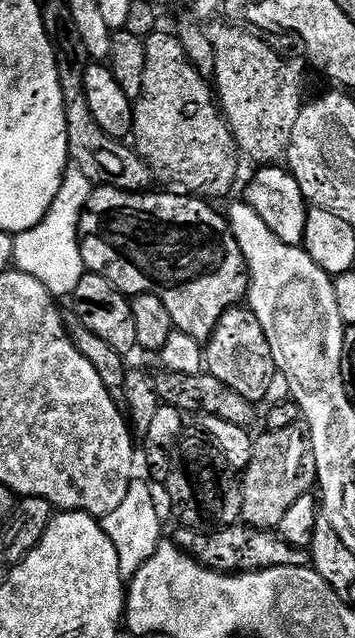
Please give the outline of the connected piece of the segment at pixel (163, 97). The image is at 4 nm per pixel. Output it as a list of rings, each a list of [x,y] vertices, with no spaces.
[[[152,32],[149,36],[145,35],[143,41],[146,50],[146,74],[142,78],[142,94],[134,101],[132,109],[136,153],[144,159],[159,183],[161,180],[168,184],[164,186],[175,186],[197,198],[226,195],[236,180],[238,149],[232,138],[232,131],[214,99],[213,89],[204,85],[207,84],[205,77],[192,65],[192,60],[184,52],[179,35]]]

